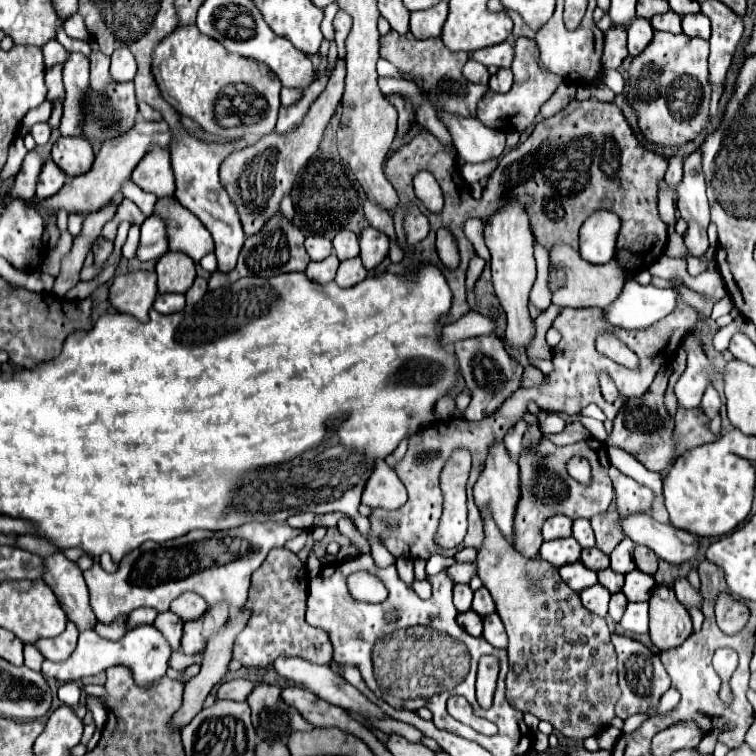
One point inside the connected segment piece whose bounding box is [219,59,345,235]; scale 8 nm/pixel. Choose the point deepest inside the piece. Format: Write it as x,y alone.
257,178

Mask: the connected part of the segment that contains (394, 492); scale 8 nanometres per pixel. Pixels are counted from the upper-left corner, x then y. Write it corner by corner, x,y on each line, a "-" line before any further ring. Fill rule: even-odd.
377,459
373,475
365,485
361,503
367,507
383,507
387,511
393,511
399,509
405,501
407,501
407,489
401,483
401,479
385,461

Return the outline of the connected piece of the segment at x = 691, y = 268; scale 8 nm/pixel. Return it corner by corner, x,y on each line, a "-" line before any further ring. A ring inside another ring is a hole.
704,256
701,258
689,257
687,259
687,271
691,276
695,277
705,271
709,262

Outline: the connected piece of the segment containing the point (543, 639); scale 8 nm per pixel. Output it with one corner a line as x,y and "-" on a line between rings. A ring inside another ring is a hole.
491,517
483,521
485,539
477,551
477,575
493,595
497,613
509,635
509,673
507,673
507,701
523,711
533,713
539,719
549,721
561,735
573,741
599,735
615,717
615,703
621,697
617,685
617,655
611,645
611,633
603,617
593,615
581,605
579,593
569,591
561,583
557,567
543,559
527,559
515,551
515,547
497,531

